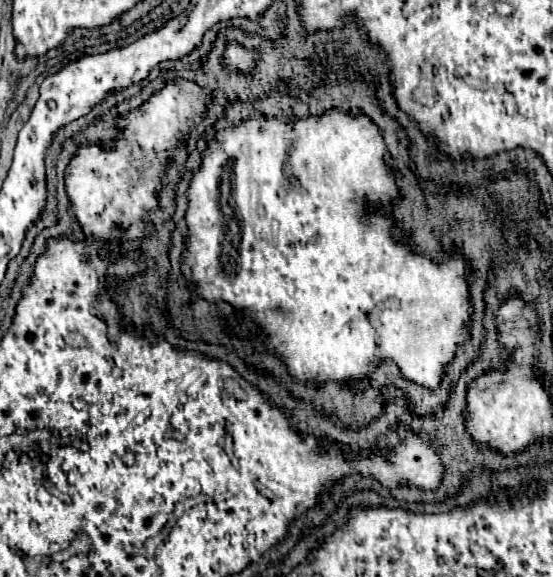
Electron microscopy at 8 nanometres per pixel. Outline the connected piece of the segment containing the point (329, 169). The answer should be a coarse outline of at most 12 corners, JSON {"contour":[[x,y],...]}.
{"contour":[[381,132],[215,134],[185,276],[299,382],[437,388],[463,262],[397,244]]}

